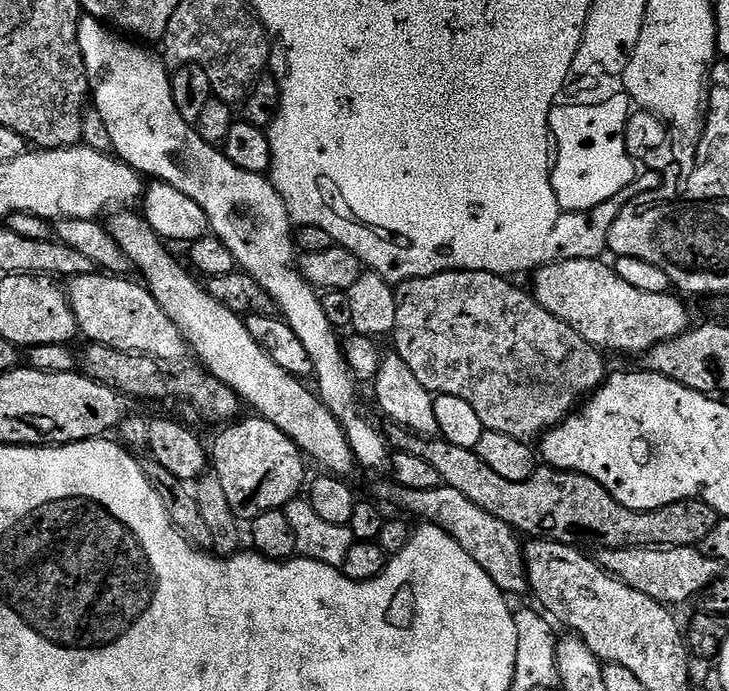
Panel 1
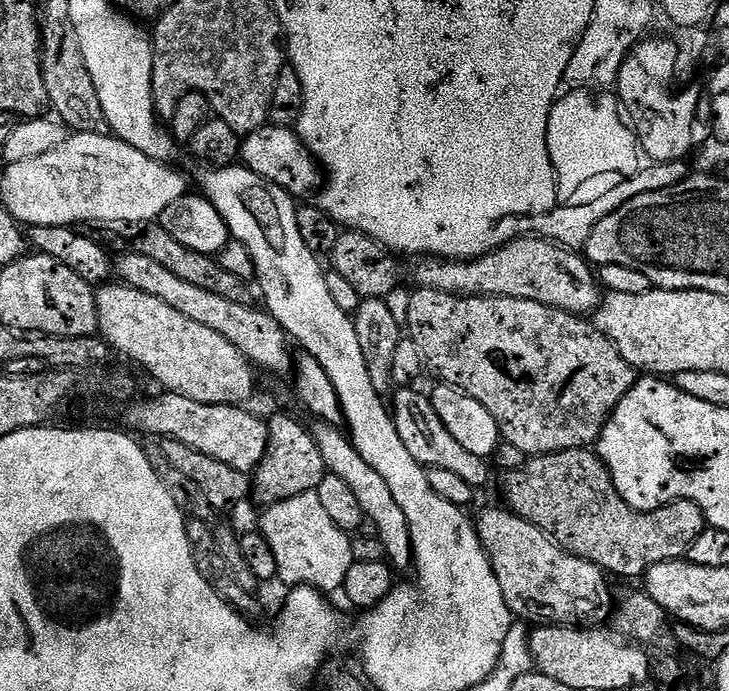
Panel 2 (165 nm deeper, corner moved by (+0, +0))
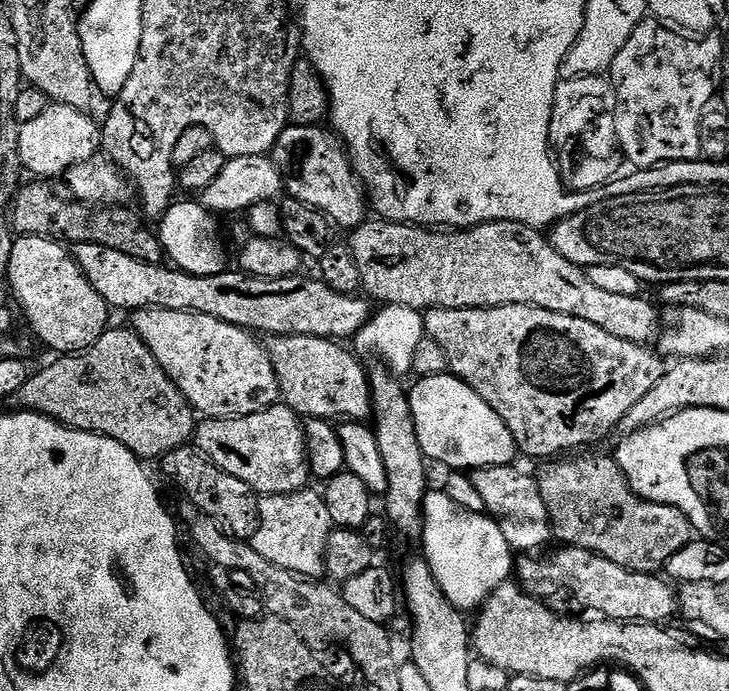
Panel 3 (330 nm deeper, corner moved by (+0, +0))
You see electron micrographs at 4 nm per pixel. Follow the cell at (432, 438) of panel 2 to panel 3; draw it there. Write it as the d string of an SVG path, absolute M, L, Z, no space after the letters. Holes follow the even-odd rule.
M512 464L497 468L478 468L471 473L478 494L482 494L484 512L493 517L496 524L506 534L506 542L520 554L536 554L553 539L552 519L542 498L539 479Z

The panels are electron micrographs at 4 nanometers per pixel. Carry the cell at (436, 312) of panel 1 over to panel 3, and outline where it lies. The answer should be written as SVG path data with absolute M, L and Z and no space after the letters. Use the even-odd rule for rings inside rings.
M507 304L497 308L429 308L423 316L422 327L427 339L438 342L446 350L451 375L457 376L462 382L471 386L504 419L506 426L514 434L517 449L523 455L525 452L528 456L556 458L561 454L572 454L583 449L580 448L583 444L596 444L599 440L606 439L612 431L615 433L619 429L622 418L630 414L630 409L638 402L642 402L642 398L646 398L646 394L650 394L654 386L658 386L666 371L665 361L651 347L614 338L614 334L602 330L602 326L594 326L594 322L586 322L570 314L558 314L554 310L535 308L532 304Z

